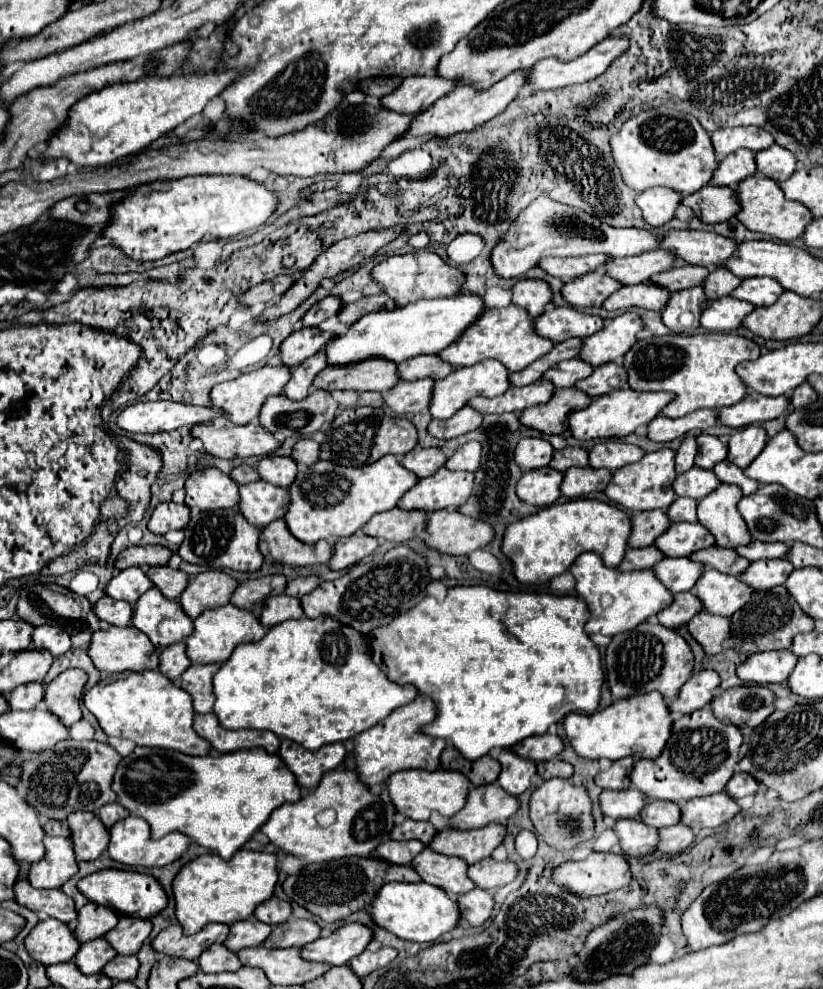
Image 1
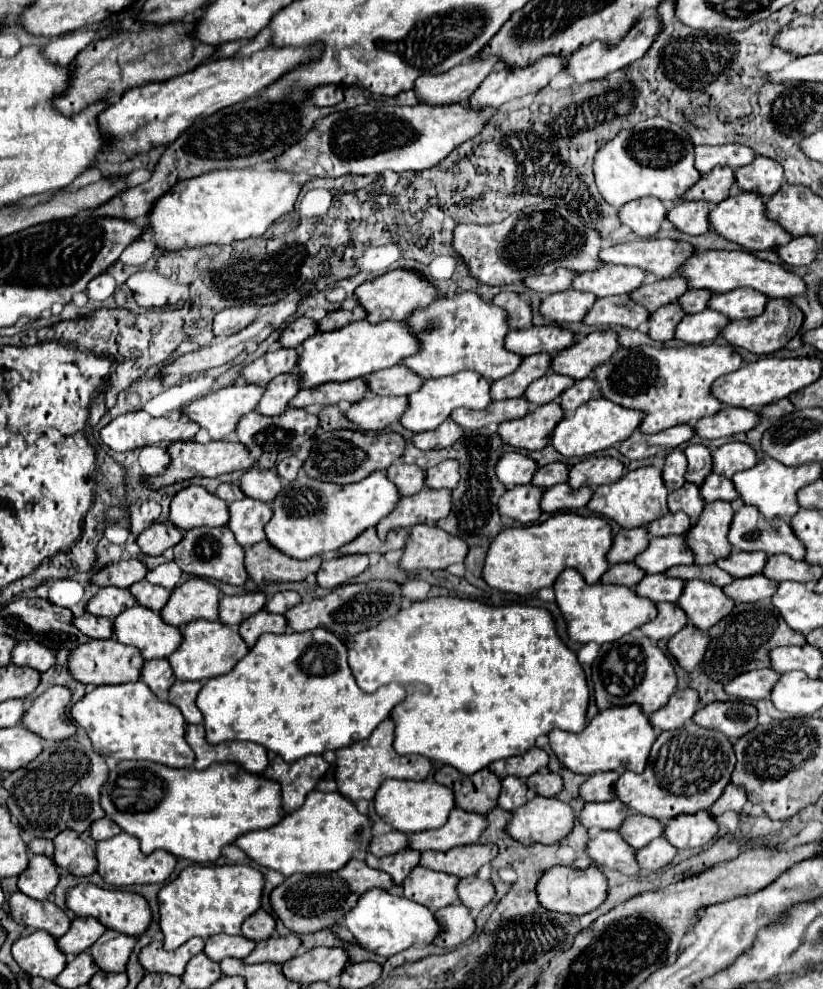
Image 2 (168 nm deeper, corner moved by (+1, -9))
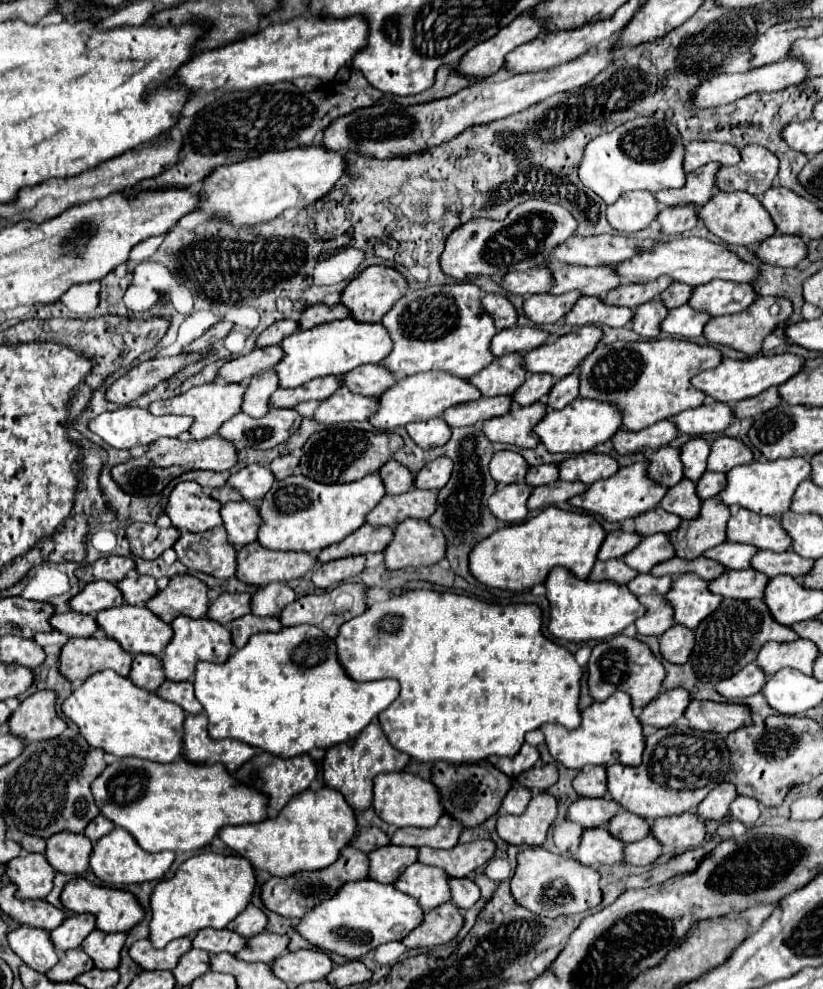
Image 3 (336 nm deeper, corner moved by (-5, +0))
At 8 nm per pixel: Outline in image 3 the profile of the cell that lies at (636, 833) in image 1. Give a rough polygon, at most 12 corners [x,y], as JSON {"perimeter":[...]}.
{"perimeter":[[589,828],[573,854],[583,866],[623,862],[623,842]]}

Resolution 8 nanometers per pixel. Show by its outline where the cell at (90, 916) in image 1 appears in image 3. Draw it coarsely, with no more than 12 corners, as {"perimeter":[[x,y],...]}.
{"perimeter":[[91,914],[63,920],[49,932],[57,950],[79,948],[95,930]]}

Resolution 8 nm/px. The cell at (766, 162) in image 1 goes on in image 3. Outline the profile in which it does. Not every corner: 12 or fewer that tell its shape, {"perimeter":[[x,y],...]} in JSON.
{"perimeter":[[745,146],[741,162],[721,166],[721,192],[765,194],[779,160],[763,146]]}

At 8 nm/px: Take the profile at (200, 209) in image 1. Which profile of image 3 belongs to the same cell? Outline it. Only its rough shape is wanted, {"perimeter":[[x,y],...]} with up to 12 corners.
{"perimeter":[[325,146],[213,170],[199,208],[245,228],[327,198],[345,156]]}

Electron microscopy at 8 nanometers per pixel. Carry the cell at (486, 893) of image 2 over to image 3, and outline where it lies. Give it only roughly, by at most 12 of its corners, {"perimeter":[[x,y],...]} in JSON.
{"perimeter":[[451,878],[451,902],[461,910],[479,900],[477,884]]}

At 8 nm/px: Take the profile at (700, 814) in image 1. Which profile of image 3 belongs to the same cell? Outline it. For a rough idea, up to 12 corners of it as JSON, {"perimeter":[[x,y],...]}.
{"perimeter":[[691,812],[659,818],[651,836],[687,850],[703,842],[705,824]]}

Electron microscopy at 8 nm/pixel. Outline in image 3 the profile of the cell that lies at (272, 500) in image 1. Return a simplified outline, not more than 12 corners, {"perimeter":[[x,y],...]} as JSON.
{"perimeter":[[247,500],[221,508],[227,540],[235,548],[255,542],[259,514]]}

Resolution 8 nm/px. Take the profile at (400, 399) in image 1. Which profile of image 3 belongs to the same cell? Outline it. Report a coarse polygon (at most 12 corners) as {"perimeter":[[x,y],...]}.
{"perimeter":[[341,388],[323,400],[313,420],[332,426],[365,421],[375,398]]}

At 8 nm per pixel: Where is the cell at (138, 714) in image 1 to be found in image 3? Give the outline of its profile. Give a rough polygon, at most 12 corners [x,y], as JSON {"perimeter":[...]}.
{"perimeter":[[111,670],[61,704],[93,748],[173,762],[183,710]]}

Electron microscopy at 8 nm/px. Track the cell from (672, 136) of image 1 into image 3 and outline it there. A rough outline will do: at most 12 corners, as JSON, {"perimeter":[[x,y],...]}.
{"perimeter":[[635,118],[591,140],[579,180],[605,204],[685,182],[673,124]]}

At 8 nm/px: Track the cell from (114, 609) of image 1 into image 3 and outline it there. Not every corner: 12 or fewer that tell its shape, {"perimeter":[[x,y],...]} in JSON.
{"perimeter":[[55,614],[51,626],[67,638],[87,638],[99,628],[95,616]]}

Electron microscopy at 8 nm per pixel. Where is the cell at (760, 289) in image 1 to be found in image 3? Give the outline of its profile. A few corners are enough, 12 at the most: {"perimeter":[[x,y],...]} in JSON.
{"perimeter":[[707,282],[695,286],[689,306],[709,316],[751,306],[751,284]]}

